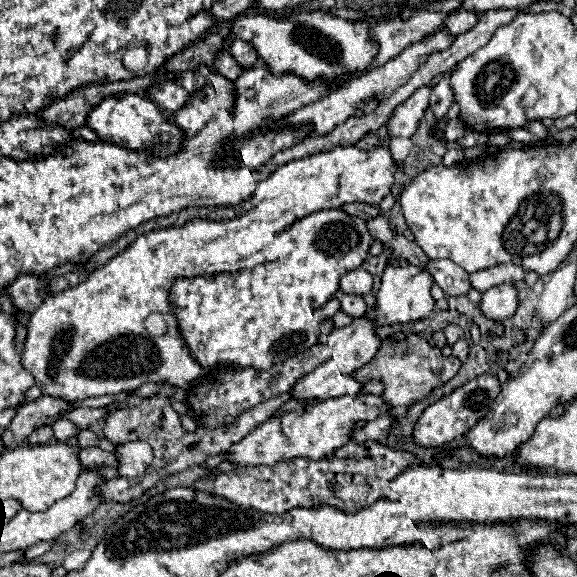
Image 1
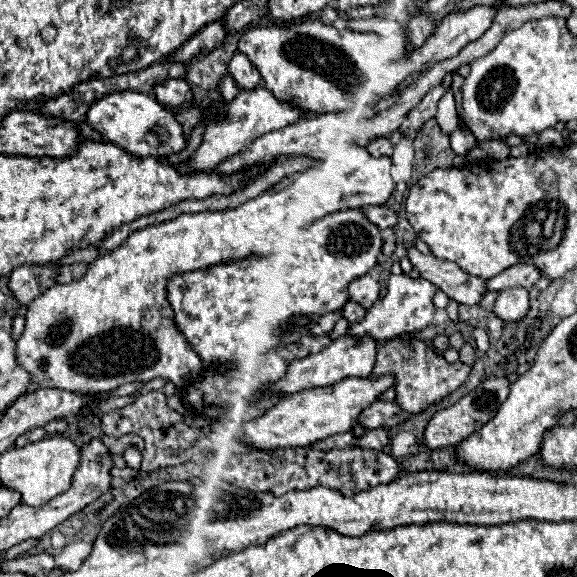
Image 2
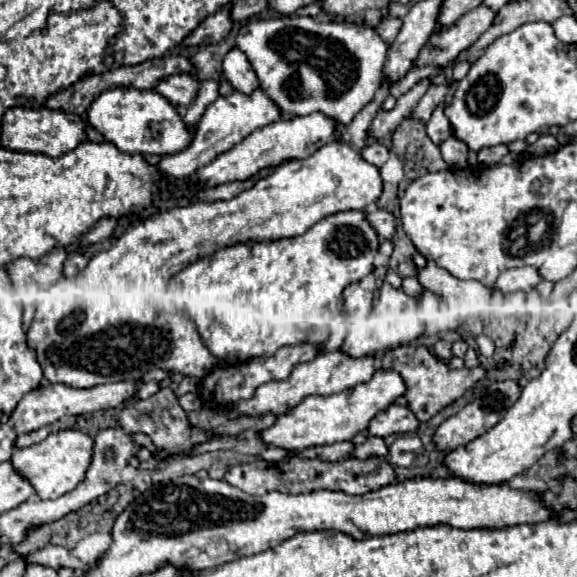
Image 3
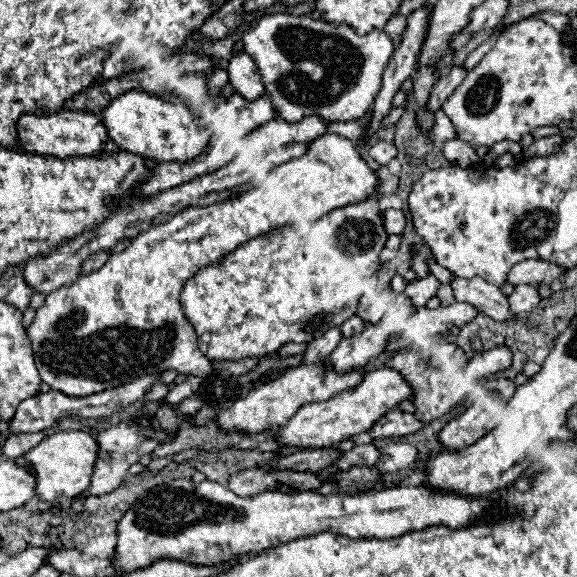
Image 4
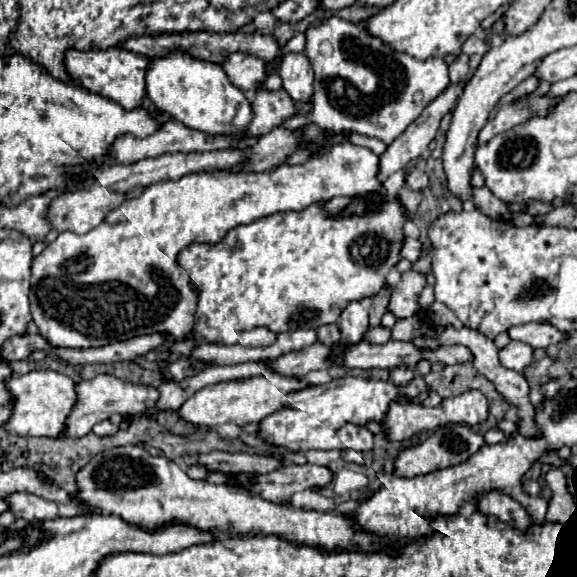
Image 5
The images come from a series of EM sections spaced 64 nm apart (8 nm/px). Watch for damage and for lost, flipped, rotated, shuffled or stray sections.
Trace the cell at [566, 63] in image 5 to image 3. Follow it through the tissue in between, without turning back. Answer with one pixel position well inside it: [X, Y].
[450, 45]

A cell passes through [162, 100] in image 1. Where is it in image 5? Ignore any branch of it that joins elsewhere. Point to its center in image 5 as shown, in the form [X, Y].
[248, 73]

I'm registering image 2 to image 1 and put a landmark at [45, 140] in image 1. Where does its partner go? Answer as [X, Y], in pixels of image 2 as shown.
[39, 135]

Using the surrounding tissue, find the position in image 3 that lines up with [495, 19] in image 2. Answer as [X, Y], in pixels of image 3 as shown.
[487, 24]

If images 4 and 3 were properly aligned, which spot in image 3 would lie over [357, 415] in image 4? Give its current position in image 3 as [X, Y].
[360, 412]

